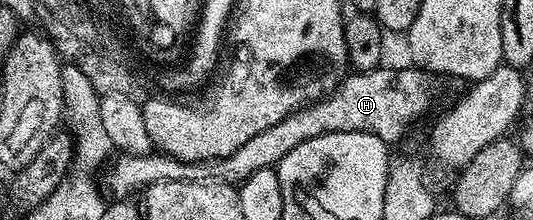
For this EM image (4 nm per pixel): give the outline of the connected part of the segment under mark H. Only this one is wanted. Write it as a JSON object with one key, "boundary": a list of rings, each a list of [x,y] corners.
{"boundary":[[[419,68],[384,69],[349,73],[327,96],[301,106],[299,110],[286,116],[286,120],[278,120],[278,124],[266,128],[266,132],[258,132],[258,136],[246,140],[246,144],[242,144],[242,148],[237,148],[230,156],[217,158],[214,162],[183,162],[159,152],[121,153],[120,159],[107,167],[108,190],[113,194],[111,197],[124,200],[132,196],[135,190],[140,192],[159,182],[214,181],[239,187],[254,172],[267,166],[275,168],[282,156],[290,152],[290,148],[298,148],[298,144],[330,132],[370,132],[383,142],[395,144],[431,108],[432,86],[428,83],[429,75]]]}

